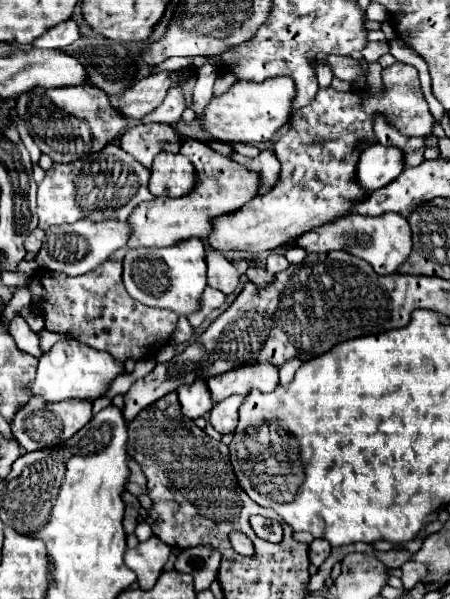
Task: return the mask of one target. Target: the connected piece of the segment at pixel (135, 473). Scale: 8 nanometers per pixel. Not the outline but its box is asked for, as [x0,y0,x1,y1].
[126,458,146,496]

